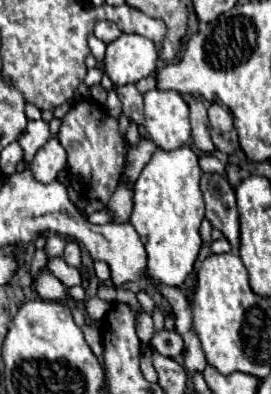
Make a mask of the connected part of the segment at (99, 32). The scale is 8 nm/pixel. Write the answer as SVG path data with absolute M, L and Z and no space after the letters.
M97 22L97 24L95 24L95 36L97 36L101 42L109 44L109 42L113 42L115 38L121 36L121 30L119 30L113 22Z

